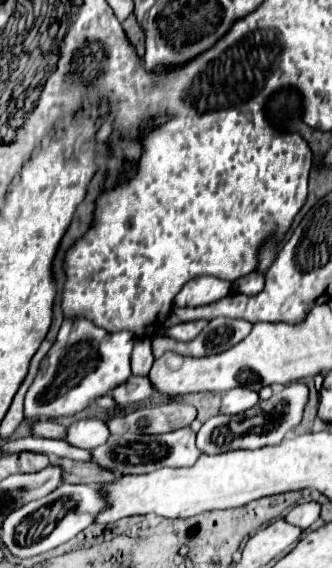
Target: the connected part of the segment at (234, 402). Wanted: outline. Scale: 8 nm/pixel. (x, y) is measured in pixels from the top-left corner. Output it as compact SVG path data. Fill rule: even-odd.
M231 389L223 395L219 413L223 415L235 415L251 409L259 401L259 395L251 389Z

